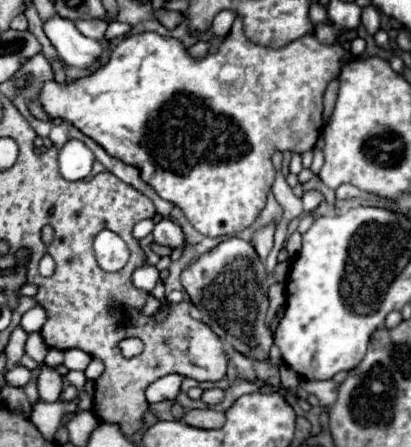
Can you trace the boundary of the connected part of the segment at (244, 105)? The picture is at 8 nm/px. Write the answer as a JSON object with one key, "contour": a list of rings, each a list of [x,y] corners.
{"contour":[[[241,16],[233,22],[233,28],[229,32],[229,36],[219,44],[215,54],[207,54],[203,58],[193,58],[187,54],[187,48],[181,40],[177,38],[165,38],[159,36],[155,32],[141,32],[141,34],[129,34],[125,36],[119,46],[113,50],[109,62],[105,66],[101,66],[99,70],[95,70],[93,74],[67,82],[67,84],[59,84],[55,80],[47,80],[43,84],[43,88],[39,90],[39,104],[43,106],[45,114],[49,118],[59,118],[63,122],[73,124],[75,128],[79,128],[85,136],[93,138],[101,148],[105,148],[105,152],[129,166],[139,168],[141,180],[145,180],[163,200],[179,206],[185,214],[185,218],[205,236],[233,236],[245,228],[249,228],[257,216],[261,214],[261,210],[267,204],[267,194],[271,192],[271,186],[275,182],[275,168],[271,162],[271,156],[275,152],[293,152],[293,154],[303,154],[313,150],[317,138],[321,136],[321,114],[323,114],[323,94],[325,88],[329,86],[329,82],[341,74],[343,66],[347,62],[353,60],[353,54],[343,50],[341,44],[333,42],[333,44],[323,44],[317,40],[315,34],[305,34],[293,42],[289,42],[285,48],[265,48],[259,44],[253,44],[251,40],[247,40],[247,36],[243,34],[243,20]]]}

